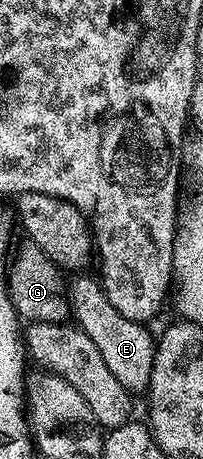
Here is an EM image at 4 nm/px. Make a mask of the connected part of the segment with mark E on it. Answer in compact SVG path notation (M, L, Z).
M85 272L78 273L67 282L72 321L78 330L82 330L88 336L91 344L99 348L103 364L111 368L111 376L115 376L115 380L119 380L119 384L123 384L123 388L128 390L130 395L144 395L149 389L153 371L154 335L149 335L142 323L124 318L111 304L111 300L107 300L100 281L96 277L88 278L87 275Z

